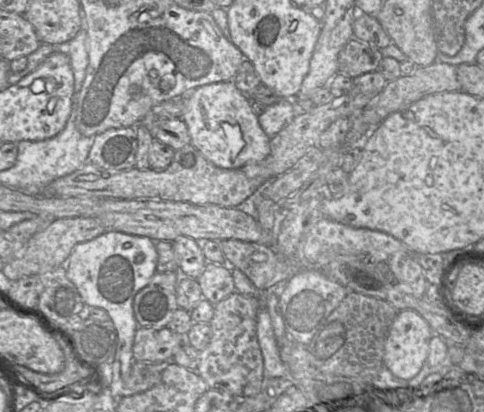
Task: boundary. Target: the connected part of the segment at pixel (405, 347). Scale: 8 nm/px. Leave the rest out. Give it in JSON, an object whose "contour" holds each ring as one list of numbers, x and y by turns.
{"contour":[[414,310,397,312,388,332,383,365,399,379,416,375,427,361,433,331]]}

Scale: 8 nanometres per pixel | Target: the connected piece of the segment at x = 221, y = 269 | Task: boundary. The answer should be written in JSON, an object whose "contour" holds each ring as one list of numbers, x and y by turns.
{"contour":[[207,262,196,280,200,285,203,298,213,305,235,292,233,275,222,264]]}

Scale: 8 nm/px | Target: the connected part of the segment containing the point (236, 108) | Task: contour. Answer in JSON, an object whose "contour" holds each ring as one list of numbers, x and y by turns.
{"contour":[[231,81,206,84,195,88,189,96,181,118,187,126,191,143,208,161,224,169,238,169,264,160,270,153,270,137,261,128,250,99]]}

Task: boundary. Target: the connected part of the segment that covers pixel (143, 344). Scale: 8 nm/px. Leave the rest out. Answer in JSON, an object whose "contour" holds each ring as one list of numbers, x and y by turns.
{"contour":[[138,327,133,343,133,356,136,361,168,363,184,342,185,337,168,327,161,329]]}

